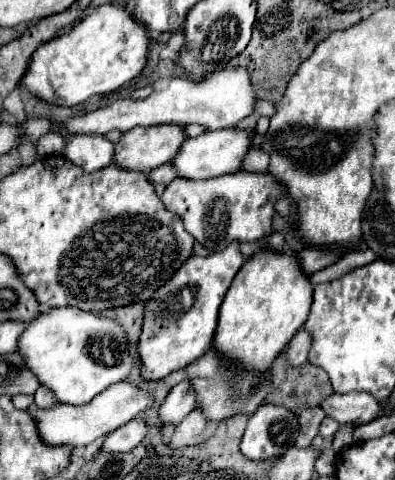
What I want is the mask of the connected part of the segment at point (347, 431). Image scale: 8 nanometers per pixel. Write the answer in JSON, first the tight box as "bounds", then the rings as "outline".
{"bounds":[331,425,353,455],"outline":[[[341,425],[339,431],[337,431],[335,437],[333,437],[331,449],[339,455],[343,449],[347,449],[347,447],[351,445],[351,441],[353,441],[353,429],[351,429],[349,425]]]}

